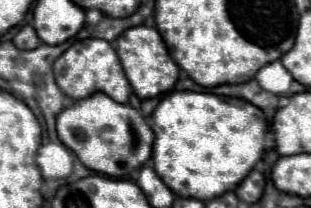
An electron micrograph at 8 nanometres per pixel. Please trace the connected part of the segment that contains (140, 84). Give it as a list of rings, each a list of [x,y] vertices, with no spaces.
[[[144,24],[128,28],[116,38],[114,46],[116,46],[118,58],[124,66],[124,72],[128,76],[134,92],[138,94],[138,98],[142,98],[142,100],[144,98],[154,98],[154,96],[160,96],[160,94],[174,88],[174,84],[178,80],[178,74],[180,74],[180,68],[170,58],[168,48],[162,42],[162,36],[158,34],[156,28],[150,28],[150,26],[144,26]]]

